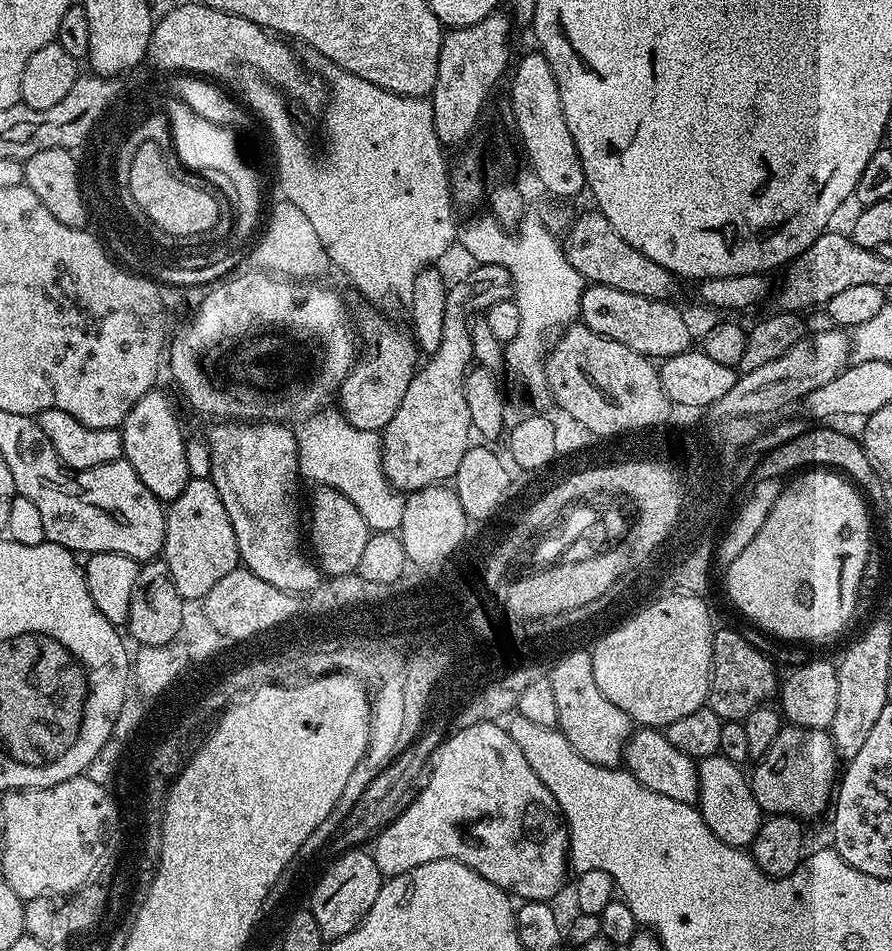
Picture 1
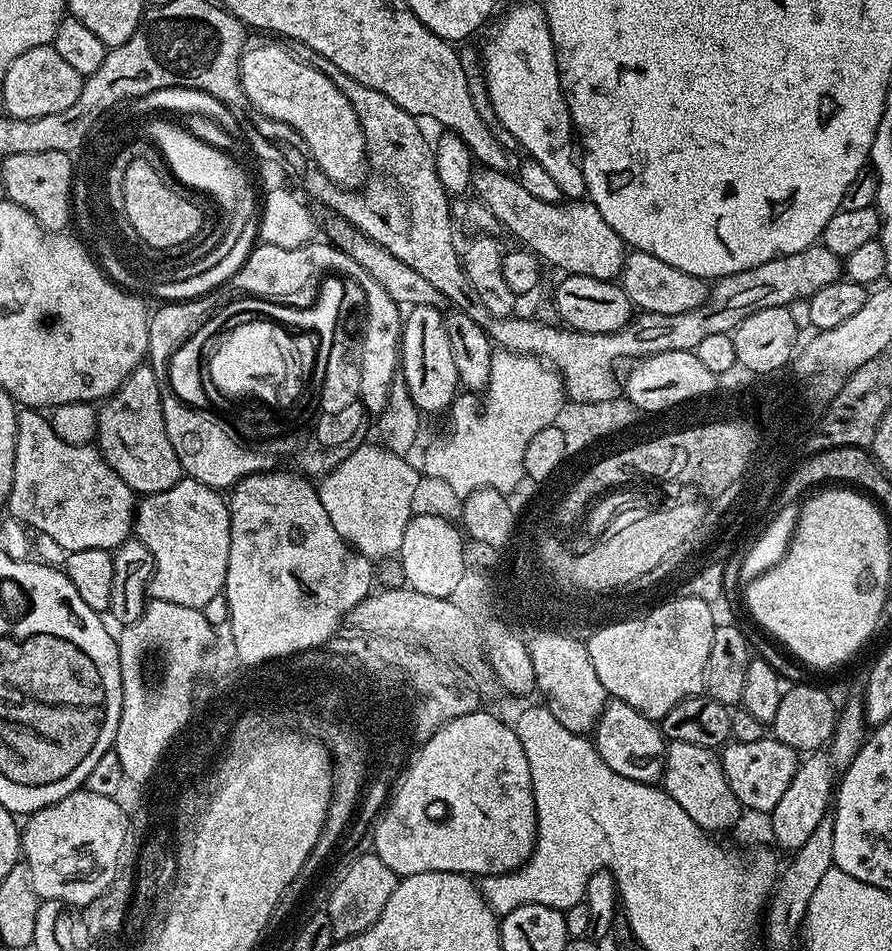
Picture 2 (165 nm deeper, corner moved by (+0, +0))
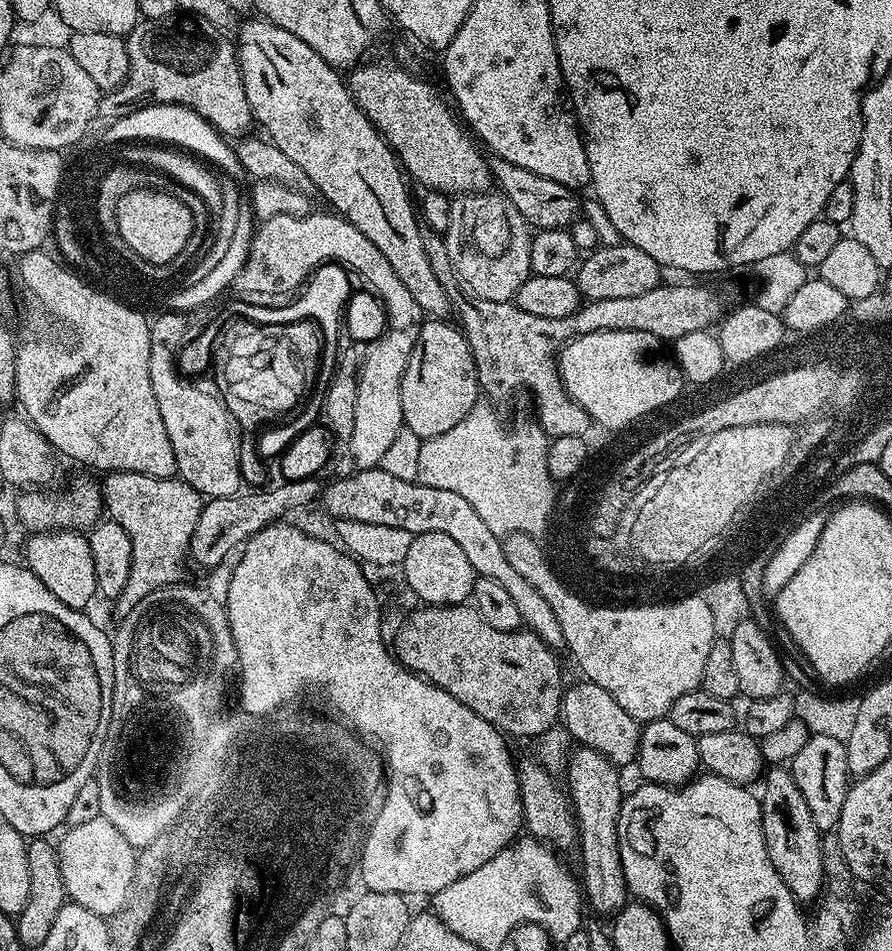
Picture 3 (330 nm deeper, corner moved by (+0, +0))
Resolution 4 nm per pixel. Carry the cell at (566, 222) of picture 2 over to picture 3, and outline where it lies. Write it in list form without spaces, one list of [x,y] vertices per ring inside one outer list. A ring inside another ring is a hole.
[[[380,56],[377,60],[365,59],[347,73],[346,83],[358,106],[370,118],[370,122],[380,129],[384,141],[396,153],[401,169],[421,184],[421,189],[429,192],[449,194],[467,194],[470,192],[488,192],[493,187],[492,169],[489,161],[484,161],[485,153],[476,152],[478,144],[466,131],[465,125],[458,119],[457,113],[450,107],[449,101],[436,93],[432,84],[427,84],[420,76],[415,76],[408,68],[403,68],[396,60]]]

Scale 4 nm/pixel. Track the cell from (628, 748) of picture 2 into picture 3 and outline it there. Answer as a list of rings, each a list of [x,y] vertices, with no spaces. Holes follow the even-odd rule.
[[[579,682],[573,688],[563,689],[559,715],[562,717],[563,727],[568,729],[568,735],[577,745],[598,750],[598,754],[606,757],[611,764],[617,766],[631,765],[636,758],[636,751],[640,745],[641,721],[635,720],[602,686],[591,682]]]

